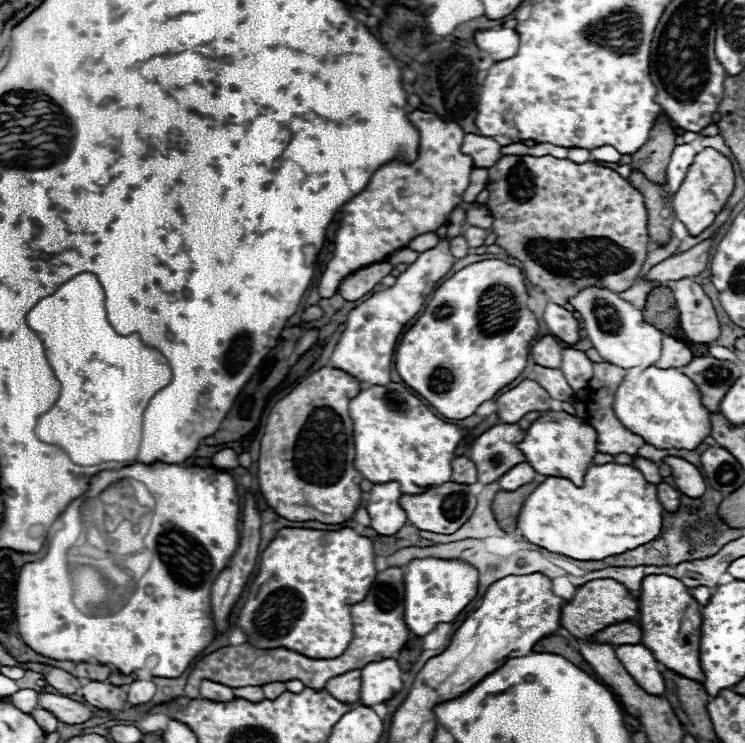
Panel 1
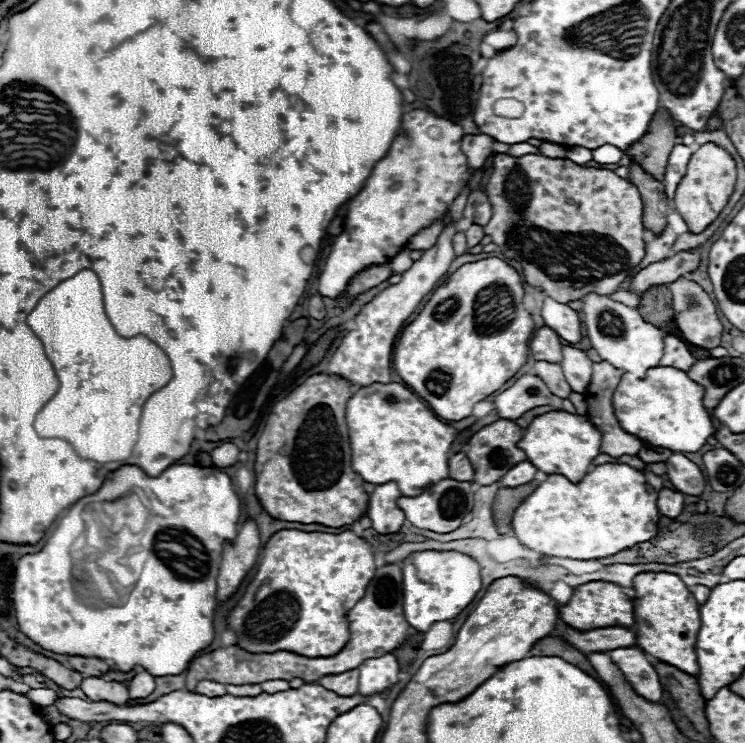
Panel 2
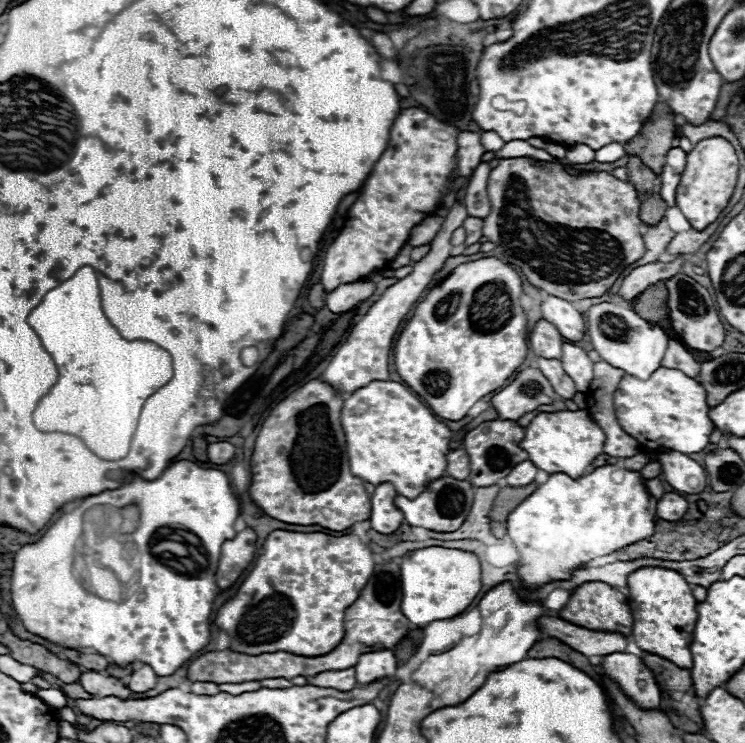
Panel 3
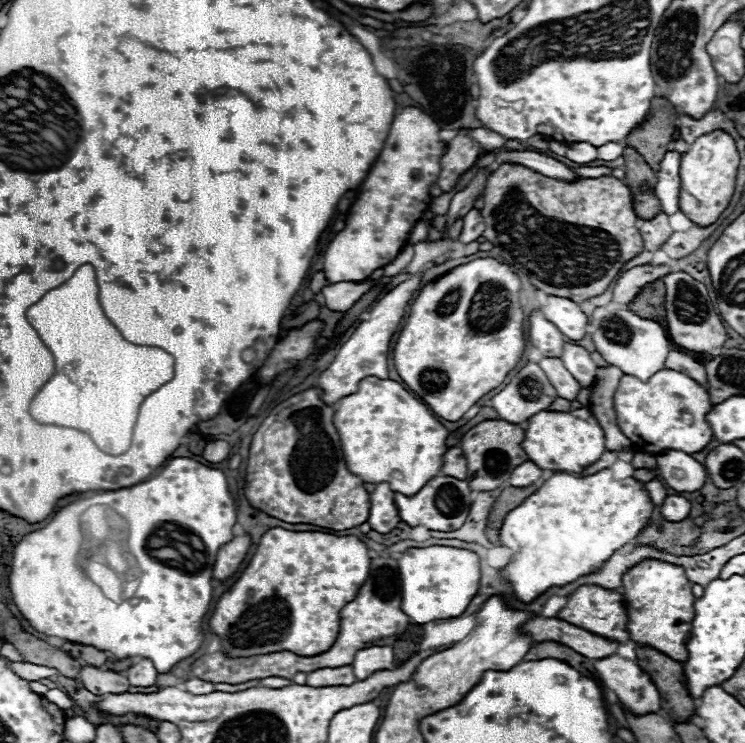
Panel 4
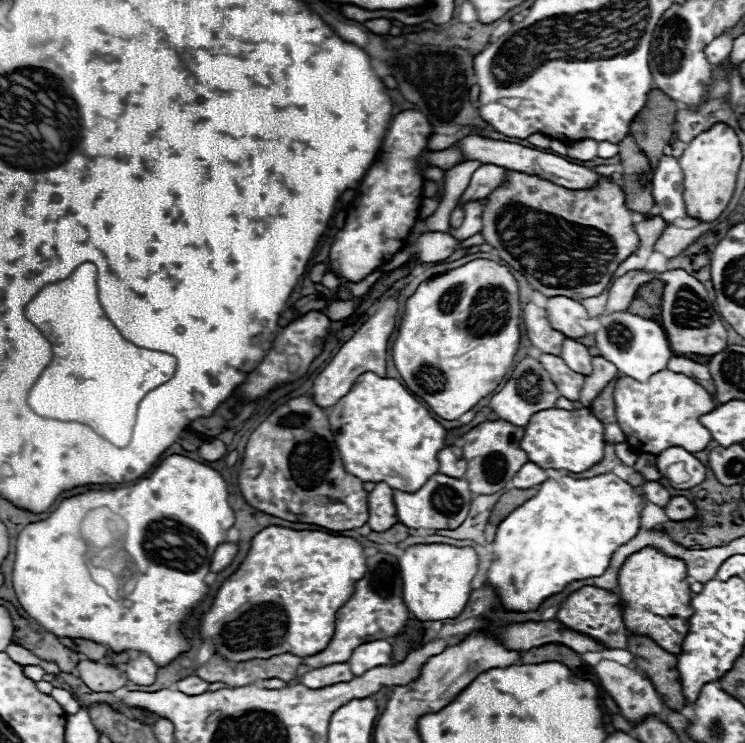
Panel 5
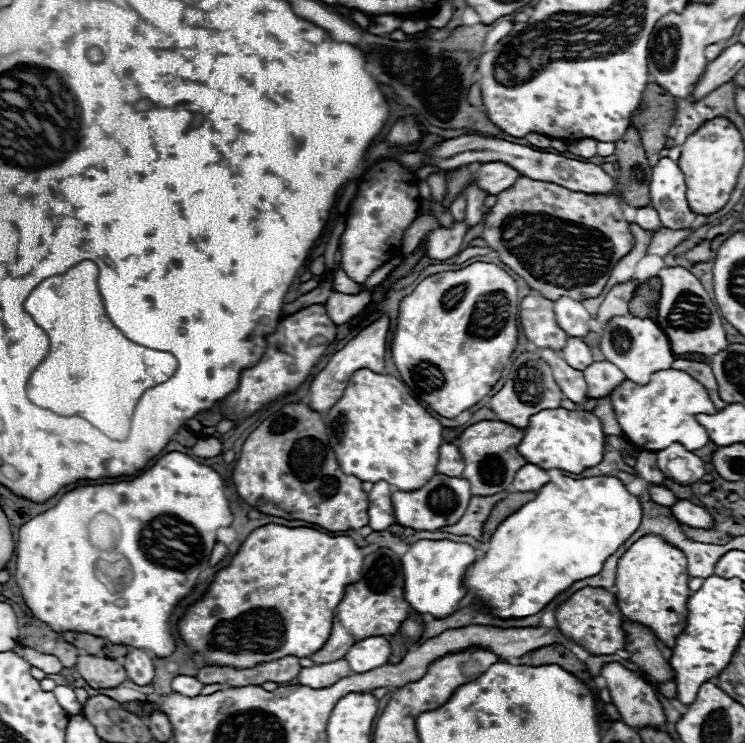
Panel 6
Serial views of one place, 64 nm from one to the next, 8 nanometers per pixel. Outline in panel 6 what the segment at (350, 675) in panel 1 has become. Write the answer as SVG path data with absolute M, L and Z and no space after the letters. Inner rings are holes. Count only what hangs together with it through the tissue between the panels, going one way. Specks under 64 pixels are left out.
M344 658L336 662L326 662L326 664L316 664L310 668L302 668L298 674L298 684L310 686L310 688L328 688L336 684L340 678L350 676L350 666Z

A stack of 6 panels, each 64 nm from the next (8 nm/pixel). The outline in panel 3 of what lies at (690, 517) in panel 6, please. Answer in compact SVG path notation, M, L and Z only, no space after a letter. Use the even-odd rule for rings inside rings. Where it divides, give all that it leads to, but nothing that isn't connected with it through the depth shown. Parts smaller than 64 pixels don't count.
M666 492L662 500L658 500L658 516L668 518L668 522L676 522L676 518L682 518L686 510L688 510L688 502L680 494Z

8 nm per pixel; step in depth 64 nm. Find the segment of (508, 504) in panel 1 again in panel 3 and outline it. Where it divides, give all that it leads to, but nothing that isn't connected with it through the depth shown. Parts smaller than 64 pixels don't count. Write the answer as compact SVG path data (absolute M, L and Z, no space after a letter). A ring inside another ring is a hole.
M536 482L520 488L502 488L494 500L494 506L490 510L490 530L496 538L502 538L506 534L506 518L508 514L524 500L528 498L534 490L538 488Z

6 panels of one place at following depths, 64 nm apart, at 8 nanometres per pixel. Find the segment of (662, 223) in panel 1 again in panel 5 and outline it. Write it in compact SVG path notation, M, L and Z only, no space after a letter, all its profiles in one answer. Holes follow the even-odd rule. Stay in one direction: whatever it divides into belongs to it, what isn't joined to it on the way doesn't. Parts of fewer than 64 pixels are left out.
M632 134L620 140L618 148L620 148L620 154L618 154L620 164L624 168L622 190L626 194L626 206L640 214L648 214L654 208L654 198L652 198L654 172L648 164L648 158L638 148Z

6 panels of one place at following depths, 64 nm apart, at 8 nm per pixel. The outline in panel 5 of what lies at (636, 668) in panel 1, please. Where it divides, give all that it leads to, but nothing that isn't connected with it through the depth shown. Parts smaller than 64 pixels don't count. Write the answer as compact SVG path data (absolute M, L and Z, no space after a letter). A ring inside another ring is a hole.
M600 660L594 670L600 684L610 692L620 714L628 722L636 724L646 716L660 716L664 704L656 688L644 676L640 676L638 670L612 660Z

